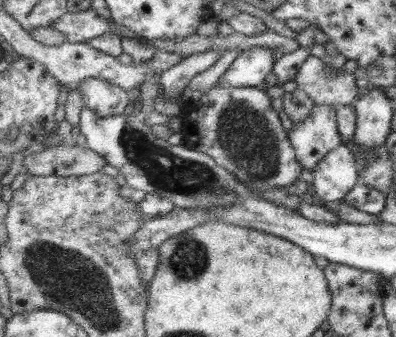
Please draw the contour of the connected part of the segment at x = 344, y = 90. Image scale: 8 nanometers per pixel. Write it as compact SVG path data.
M310 55L299 68L295 82L298 88L314 99L318 105L350 106L363 91L356 84L354 74L339 73L332 67L328 72L325 63Z

